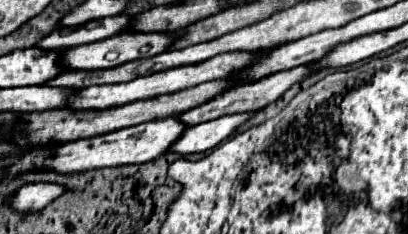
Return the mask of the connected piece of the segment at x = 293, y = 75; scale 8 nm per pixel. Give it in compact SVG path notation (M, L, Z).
M300 65L300 67L296 67L296 69L288 69L288 71L284 71L284 73L276 73L276 75L272 75L272 77L264 77L264 81L256 81L256 85L240 85L240 89L238 89L238 87L228 89L228 91L224 91L224 93L212 97L210 101L202 103L202 105L198 105L198 107L192 107L192 109L188 109L188 111L184 111L184 113L180 113L180 115L178 115L178 121L184 123L186 127L194 127L194 125L200 125L200 123L204 123L204 121L212 121L212 119L218 119L218 117L224 117L224 115L254 113L254 111L266 107L268 103L276 101L286 89L290 89L294 83L300 83L302 79L306 79L306 77L310 77L310 75L312 75L312 73L310 73L310 67L308 67L308 65L306 65L306 67Z

